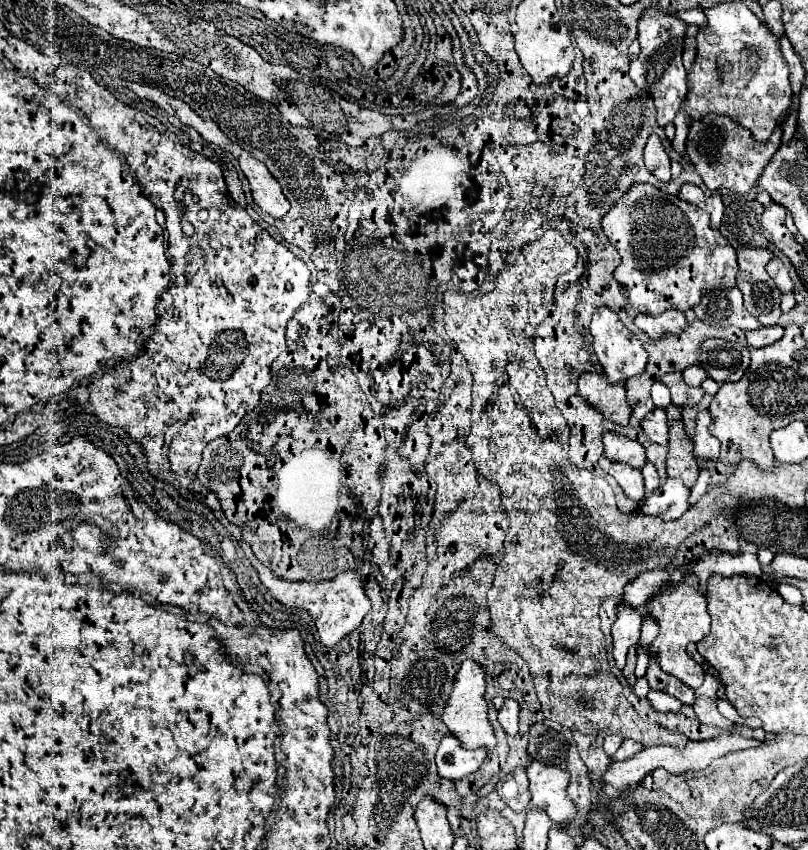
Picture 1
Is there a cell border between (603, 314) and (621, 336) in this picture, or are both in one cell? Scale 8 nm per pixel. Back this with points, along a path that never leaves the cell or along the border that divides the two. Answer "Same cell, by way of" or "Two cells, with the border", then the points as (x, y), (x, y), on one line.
Same cell, by way of (619, 337)

